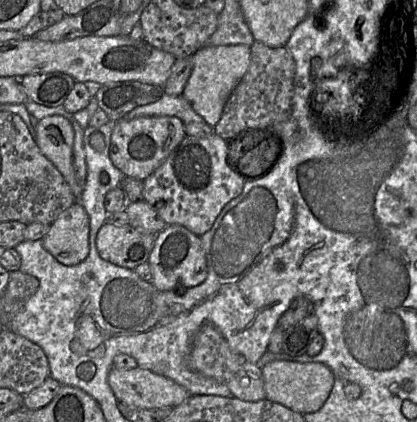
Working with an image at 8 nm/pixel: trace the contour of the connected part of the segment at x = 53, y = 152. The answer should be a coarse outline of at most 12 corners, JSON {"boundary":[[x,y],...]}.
{"boundary":[[61,115],[35,126],[36,144],[71,188],[83,186],[73,159],[74,129]]}

